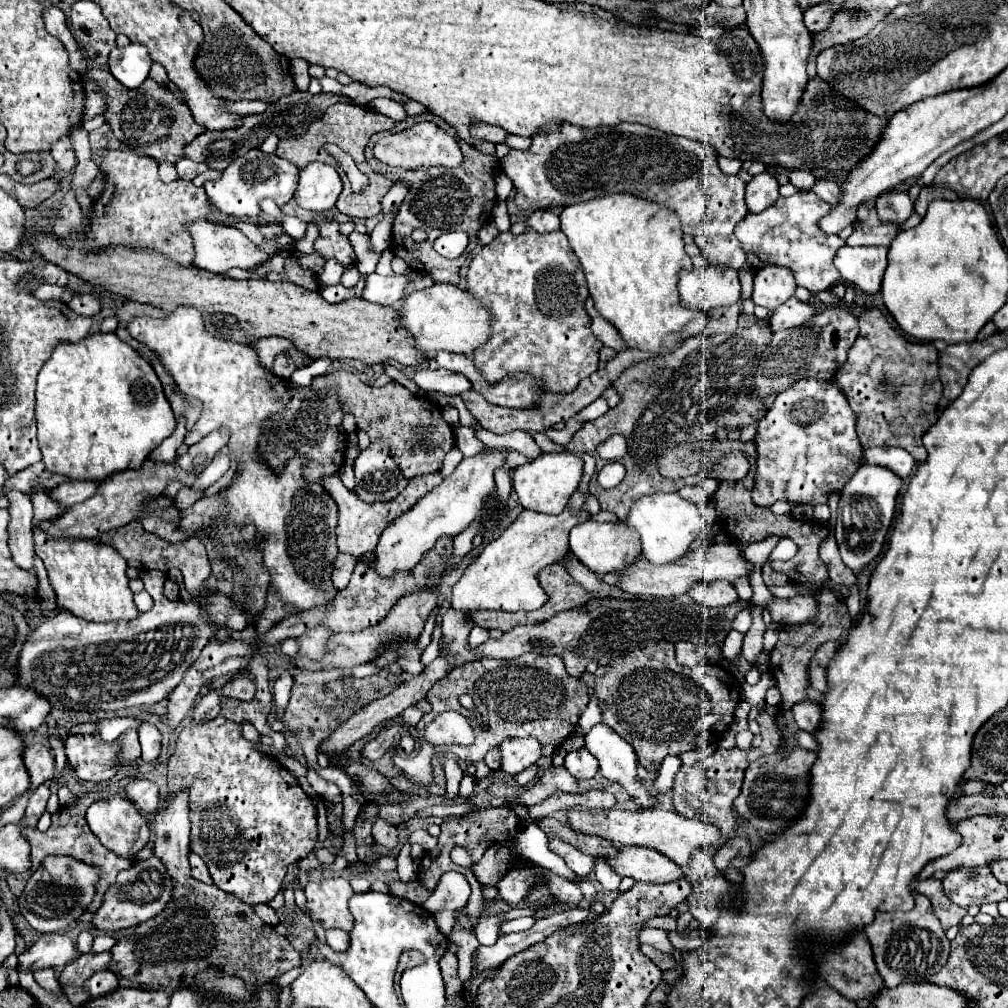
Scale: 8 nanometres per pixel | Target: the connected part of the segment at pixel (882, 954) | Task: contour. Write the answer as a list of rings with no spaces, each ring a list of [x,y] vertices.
[[[915,893],[915,907],[911,911],[877,911],[875,921],[865,925],[863,931],[871,941],[877,971],[881,973],[887,987],[895,987],[907,981],[925,981],[927,977],[939,973],[945,961],[949,959],[951,943],[933,913],[931,901],[921,893]]]

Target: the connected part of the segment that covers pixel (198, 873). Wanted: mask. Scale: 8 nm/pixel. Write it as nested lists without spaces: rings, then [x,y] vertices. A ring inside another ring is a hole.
[[[191,853],[191,855],[189,855],[189,863],[191,863],[191,875],[193,875],[195,879],[199,879],[199,881],[203,881],[203,883],[209,883],[209,885],[213,883],[207,865],[201,861],[201,857],[197,857],[197,853]]]

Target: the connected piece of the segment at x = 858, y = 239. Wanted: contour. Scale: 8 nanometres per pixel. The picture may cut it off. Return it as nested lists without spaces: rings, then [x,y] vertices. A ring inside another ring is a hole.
[[[869,199],[857,207],[859,225],[849,235],[849,245],[885,245],[889,247],[895,235],[899,233],[899,225],[889,225],[877,217],[875,199]]]

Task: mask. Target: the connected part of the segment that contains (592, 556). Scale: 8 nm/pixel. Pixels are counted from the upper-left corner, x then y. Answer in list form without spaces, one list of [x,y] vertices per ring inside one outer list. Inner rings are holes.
[[[585,521],[571,529],[571,553],[593,573],[605,575],[613,571],[621,571],[633,563],[633,559],[639,557],[639,545],[637,535],[625,525],[613,525],[613,523],[597,523],[597,521]]]

